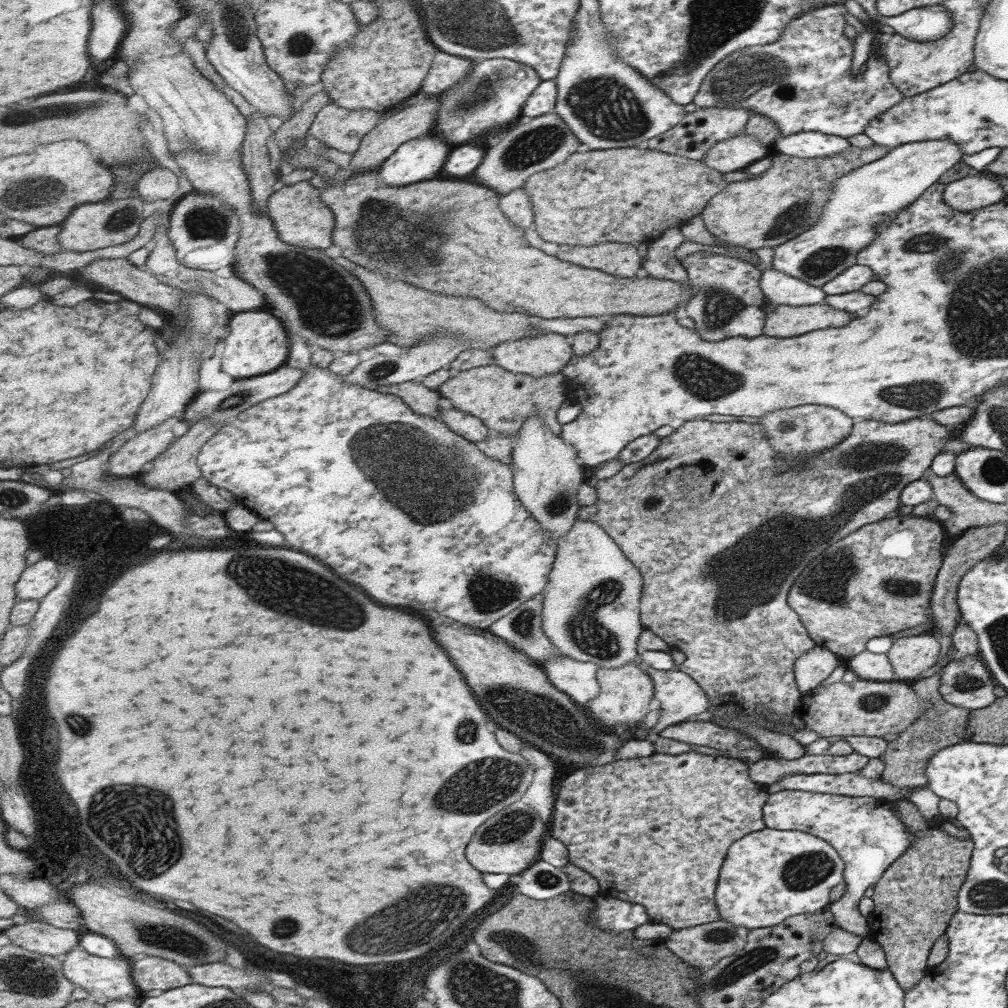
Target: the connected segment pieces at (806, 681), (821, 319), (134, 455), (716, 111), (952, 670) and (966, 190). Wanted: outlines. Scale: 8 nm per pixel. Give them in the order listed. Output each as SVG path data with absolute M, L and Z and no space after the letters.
M815 646L797 658L794 679L802 694L813 691L840 663L837 655L825 647Z
M823 302L809 306L773 305L775 308L767 313L767 336L789 338L799 336L811 330L821 328L839 328L847 326L853 316L842 310L831 308Z
M181 416L167 419L150 431L140 432L126 440L120 447L116 446L110 456L109 472L123 477L138 477L145 464L161 456L174 442L173 426L181 419Z
M697 108L694 112L686 114L677 126L647 140L644 144L649 150L659 150L670 155L700 161L713 144L717 144L721 140L729 140L729 138L737 136L737 133L742 132L741 130L750 116L751 114L745 108Z
M979 654L955 657L940 672L939 694L951 705L970 712L989 707L997 699L996 683Z
M974 171L945 184L942 192L942 200L957 212L978 211L979 208L990 207L1005 198L1006 194L999 183L987 175L974 175Z

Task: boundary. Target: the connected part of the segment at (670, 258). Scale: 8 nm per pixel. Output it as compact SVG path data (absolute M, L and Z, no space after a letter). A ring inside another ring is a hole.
M677 226L669 227L657 239L647 243L643 257L643 268L647 270L647 276L679 280L682 286L688 286L689 276L686 269L674 257L684 240L681 226Z

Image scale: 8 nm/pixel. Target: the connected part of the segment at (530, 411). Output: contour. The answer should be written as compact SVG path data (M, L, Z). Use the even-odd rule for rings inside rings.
M495 364L465 368L463 372L454 373L438 391L449 405L482 418L493 431L515 437L526 420L537 415L542 417L553 434L559 435L562 425L556 421L556 416L562 404L567 403L567 383L560 372L533 377Z

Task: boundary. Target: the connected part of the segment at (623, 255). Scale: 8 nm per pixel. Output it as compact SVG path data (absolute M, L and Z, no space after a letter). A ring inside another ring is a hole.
M610 243L596 244L593 247L579 245L559 245L559 260L579 264L583 268L599 268L611 272L611 276L635 276L639 270L639 254L631 244Z

